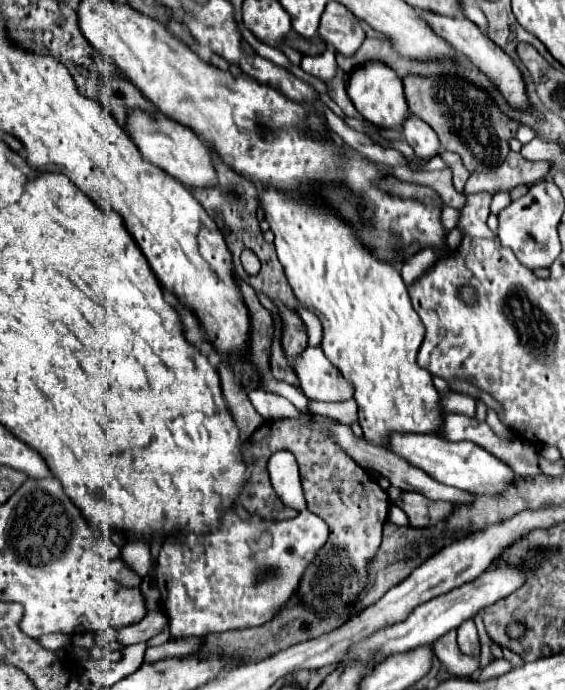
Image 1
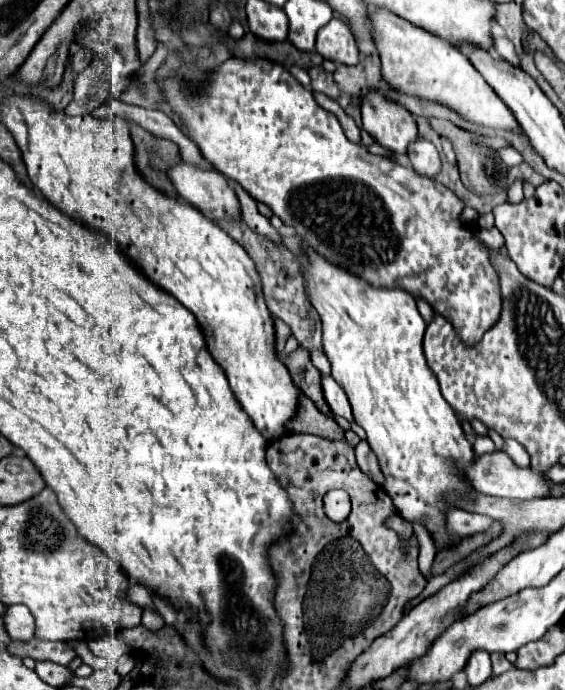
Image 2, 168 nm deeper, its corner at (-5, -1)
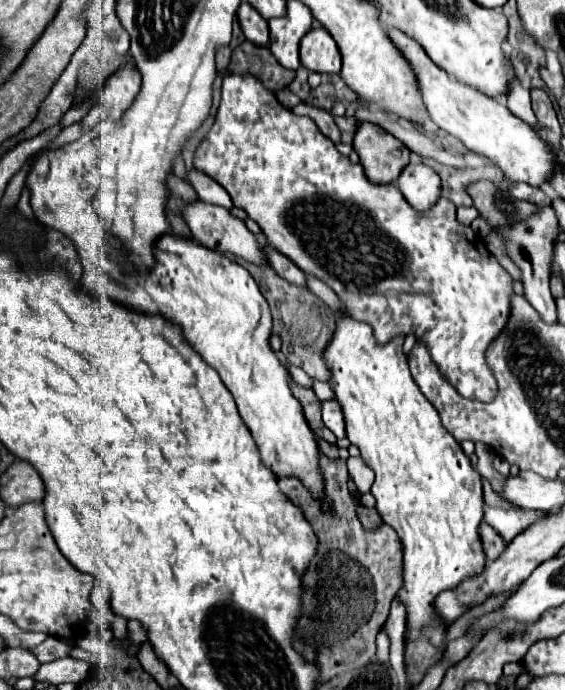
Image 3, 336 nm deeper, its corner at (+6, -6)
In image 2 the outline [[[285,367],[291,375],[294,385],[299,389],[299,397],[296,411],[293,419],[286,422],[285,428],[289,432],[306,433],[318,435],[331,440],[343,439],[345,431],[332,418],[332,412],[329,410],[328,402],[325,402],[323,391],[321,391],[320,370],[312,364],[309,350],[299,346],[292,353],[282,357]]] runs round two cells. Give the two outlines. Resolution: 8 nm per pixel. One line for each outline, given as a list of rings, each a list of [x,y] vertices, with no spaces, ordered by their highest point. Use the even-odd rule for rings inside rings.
[[[299,346],[292,353],[282,357],[282,360],[299,392],[309,397],[319,411],[332,416],[328,402],[325,402],[323,391],[321,391],[320,370],[312,364],[309,350]]]
[[[299,392],[295,415],[286,422],[285,428],[289,432],[313,434],[331,440],[345,437],[345,431],[332,416],[319,411],[316,404],[302,392]]]

